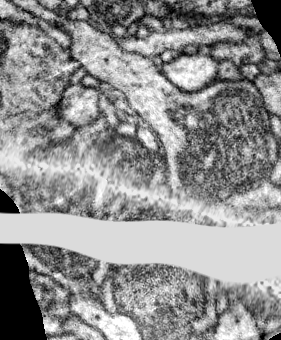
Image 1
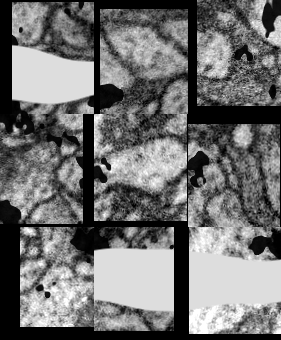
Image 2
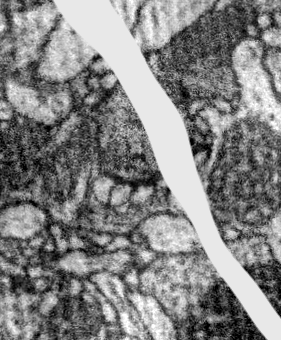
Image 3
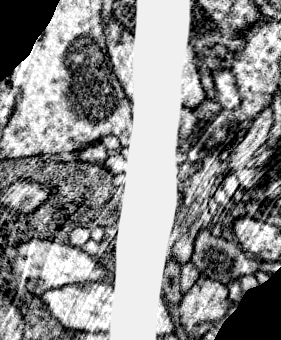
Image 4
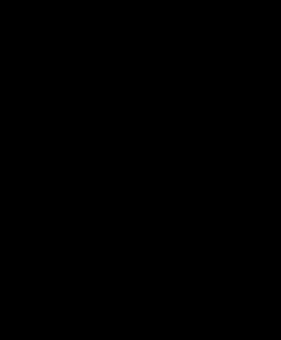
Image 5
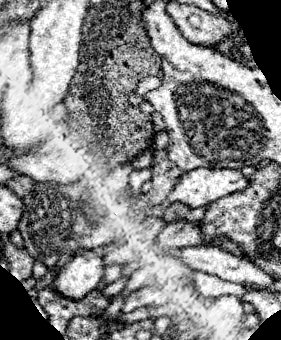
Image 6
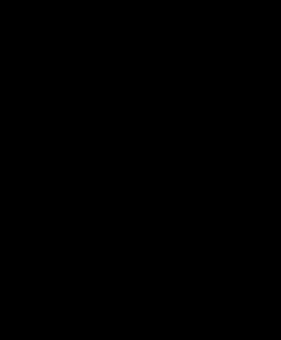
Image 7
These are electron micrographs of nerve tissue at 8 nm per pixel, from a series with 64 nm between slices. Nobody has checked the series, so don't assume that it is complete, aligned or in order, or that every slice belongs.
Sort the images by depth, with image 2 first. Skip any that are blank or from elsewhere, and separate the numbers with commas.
2, 4, 6, 3, 1

